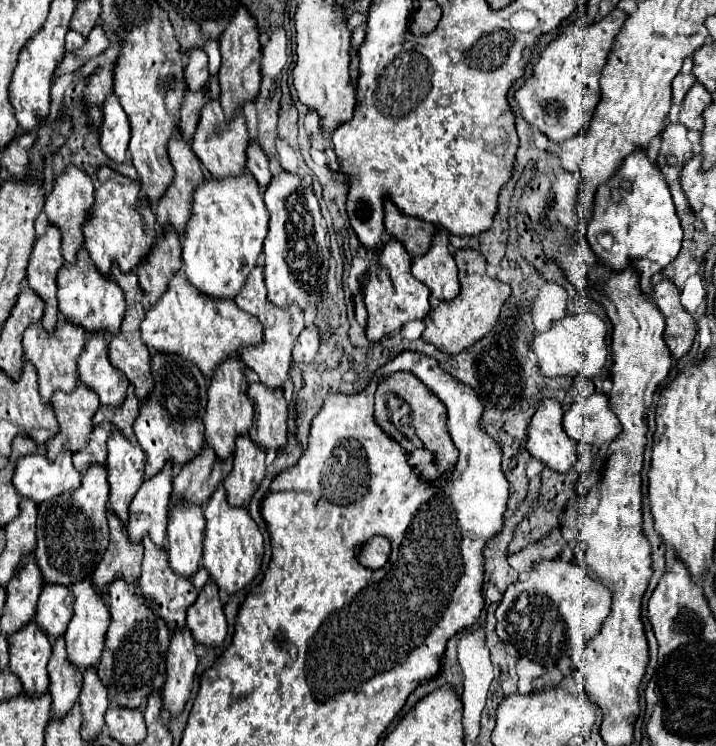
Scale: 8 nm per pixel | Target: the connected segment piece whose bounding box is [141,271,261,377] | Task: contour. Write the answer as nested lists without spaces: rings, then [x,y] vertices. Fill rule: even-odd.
[[[179,271],[161,299],[147,309],[141,321],[141,339],[149,349],[159,349],[165,353],[179,353],[181,357],[195,361],[205,377],[211,377],[215,367],[227,357],[237,355],[243,345],[261,343],[261,323],[257,317],[237,309],[233,299],[215,299],[209,297],[189,283],[183,271]]]

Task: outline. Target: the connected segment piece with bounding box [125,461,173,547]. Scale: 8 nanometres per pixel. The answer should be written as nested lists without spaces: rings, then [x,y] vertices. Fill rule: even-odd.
[[[173,461],[157,473],[157,477],[149,477],[143,481],[139,491],[133,497],[127,521],[127,533],[131,541],[141,541],[145,533],[149,533],[155,545],[163,545],[167,517],[169,517],[169,497],[171,497],[171,479],[173,479]]]

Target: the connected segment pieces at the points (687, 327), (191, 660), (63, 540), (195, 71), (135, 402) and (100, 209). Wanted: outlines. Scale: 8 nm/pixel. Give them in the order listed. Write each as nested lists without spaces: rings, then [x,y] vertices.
[[[663,279],[659,285],[653,287],[653,299],[659,307],[659,311],[665,317],[665,343],[675,359],[683,357],[695,339],[695,321],[685,311],[685,307],[679,301],[679,291],[673,285],[673,281]]]
[[[187,627],[171,635],[171,645],[167,651],[167,681],[163,687],[163,707],[169,715],[177,715],[191,693],[193,677],[197,669],[197,655],[193,635]]]
[[[101,463],[89,465],[83,475],[81,487],[69,493],[61,493],[39,505],[37,517],[37,547],[35,557],[37,565],[45,577],[45,583],[73,585],[81,577],[89,577],[97,565],[97,559],[103,557],[109,545],[109,527],[107,527],[107,501],[109,501],[109,483],[107,467]]]
[[[199,47],[189,49],[187,53],[187,65],[185,65],[185,83],[191,91],[203,89],[209,79],[207,71],[207,53]]]
[[[129,385],[127,397],[123,399],[123,403],[117,405],[117,407],[105,407],[105,405],[101,405],[97,409],[97,413],[93,415],[93,423],[111,421],[119,431],[123,431],[125,437],[133,437],[133,423],[135,423],[137,413],[139,413],[139,399],[135,395],[133,385]]]
[[[109,167],[97,169],[99,187],[95,189],[95,203],[91,207],[91,215],[83,225],[85,247],[95,261],[101,273],[109,275],[111,263],[117,261],[123,273],[131,273],[137,269],[139,261],[149,253],[157,231],[155,231],[155,213],[147,199],[139,199],[141,185]]]

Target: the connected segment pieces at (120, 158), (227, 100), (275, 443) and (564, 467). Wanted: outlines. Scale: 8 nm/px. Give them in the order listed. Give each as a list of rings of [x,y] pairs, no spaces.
[[[117,95],[107,97],[103,103],[103,125],[101,125],[101,147],[115,161],[123,163],[127,159],[127,145],[131,137],[129,117],[123,113]]]
[[[241,7],[231,23],[225,27],[225,31],[219,37],[221,41],[221,69],[219,69],[219,85],[221,85],[221,107],[225,115],[233,115],[237,107],[241,107],[247,99],[255,99],[259,93],[261,83],[261,43],[259,43],[259,31],[257,21],[249,17],[249,11]]]
[[[255,381],[249,385],[247,395],[255,409],[249,437],[263,449],[283,449],[287,443],[287,401],[283,389],[269,389]]]
[[[541,399],[527,425],[527,451],[553,471],[567,473],[577,461],[577,443],[563,433],[563,409],[555,399]]]

